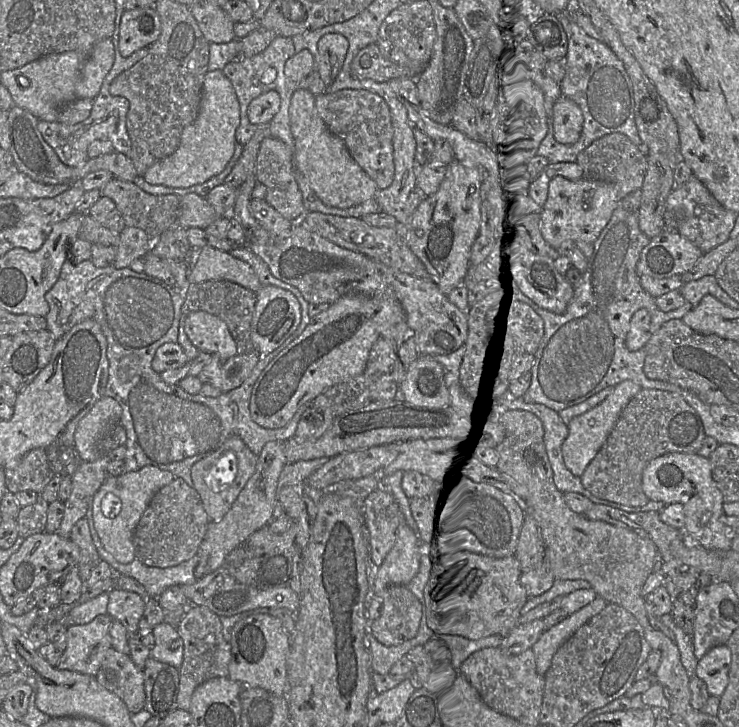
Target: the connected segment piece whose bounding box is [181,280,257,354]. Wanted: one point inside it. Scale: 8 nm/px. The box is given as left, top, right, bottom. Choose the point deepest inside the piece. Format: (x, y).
(234, 304)

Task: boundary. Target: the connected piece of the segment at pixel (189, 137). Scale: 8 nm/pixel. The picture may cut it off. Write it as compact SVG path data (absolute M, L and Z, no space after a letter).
M222 70L208 71L203 82L197 118L182 131L175 152L147 169L145 181L152 185L188 188L211 179L224 170L233 156L239 124L240 104L231 81Z

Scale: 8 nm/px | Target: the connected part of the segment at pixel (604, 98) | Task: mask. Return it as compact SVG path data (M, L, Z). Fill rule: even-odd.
M564 10L555 16L561 22L568 39L565 75L559 83L561 95L579 106L583 115L583 127L575 144L562 145L554 138L553 117L547 118L547 135L542 140L535 159L545 158L548 166L557 163L576 162L581 151L595 140L612 133L625 135L646 156L648 147L640 139L635 125L633 90L623 63L604 42L587 35L570 18L570 11Z

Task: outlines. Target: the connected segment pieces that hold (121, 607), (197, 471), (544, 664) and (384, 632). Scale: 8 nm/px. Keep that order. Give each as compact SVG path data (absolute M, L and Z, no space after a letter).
M114 588L109 593L107 614L119 621L130 635L137 633L144 613L146 598L137 593Z
M237 435L230 436L218 449L195 462L191 468L193 487L199 494L210 522L220 521L231 508L256 469L257 456Z
M598 596L590 604L543 632L532 647L536 660L537 673L539 675L545 676L558 649L566 643L581 626L599 614L607 604L608 602L606 602L605 599Z
M389 585L374 595L382 599L382 609L379 618L370 623L370 634L386 646L399 645L414 638L421 624L422 603L408 586Z

